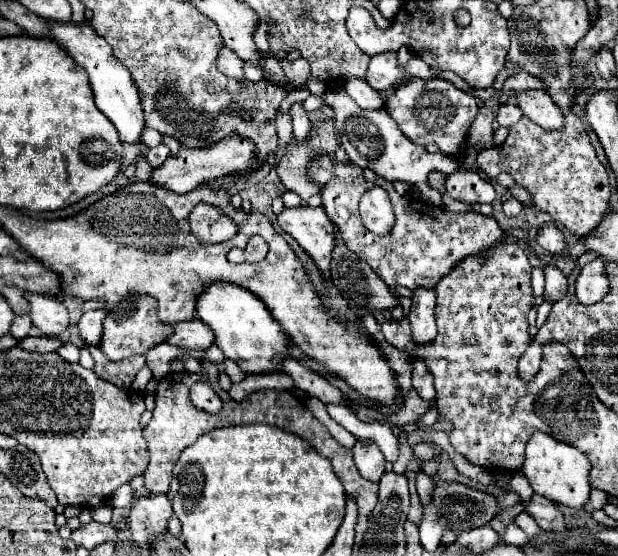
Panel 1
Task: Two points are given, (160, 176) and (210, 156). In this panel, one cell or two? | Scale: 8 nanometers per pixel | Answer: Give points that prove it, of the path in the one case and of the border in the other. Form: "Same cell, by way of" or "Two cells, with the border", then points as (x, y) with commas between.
Same cell, by way of (177, 171)

